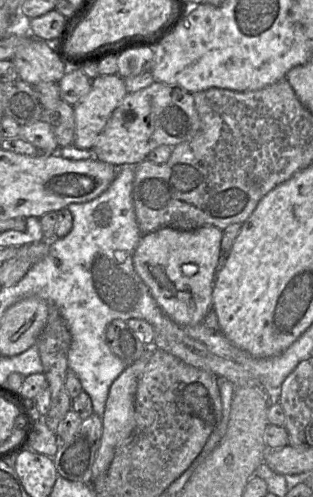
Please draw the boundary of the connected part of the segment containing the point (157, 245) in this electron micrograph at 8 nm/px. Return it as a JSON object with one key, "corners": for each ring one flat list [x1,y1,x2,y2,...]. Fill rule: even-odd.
{"corners":[[215,226,193,230,164,227,143,234,133,254,136,273,163,312,181,327,201,323,212,306,212,291,219,266,222,233]]}

